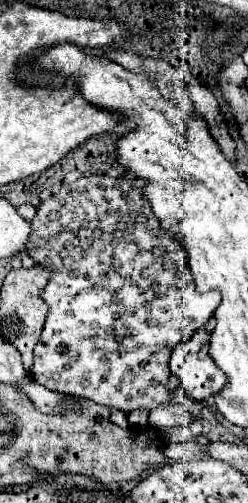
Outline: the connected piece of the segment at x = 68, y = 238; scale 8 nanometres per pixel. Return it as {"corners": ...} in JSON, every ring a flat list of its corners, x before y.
{"corners":[[90,175,90,177,80,177,72,183,62,183,62,189,58,195,38,205,38,213,32,219,32,225,34,225,34,237,30,241,28,255,36,259,42,267,52,267,52,279,46,285,46,291,42,291,42,299,48,303,50,311,44,323,42,337,34,347,34,365,30,371,32,379,58,393,84,395,84,397,92,395,92,401,112,407,112,409,122,409,122,411,134,411,138,407,154,409,160,403,172,403,170,393,166,391,166,383,170,379,170,369,168,369,170,357,178,343,188,341,198,329,202,329,208,323,208,319,212,317,212,311,218,307,220,293,214,293,214,291,198,293,194,289,190,267,186,265,186,251,182,249,182,245,178,245,178,241,162,233,162,227,158,225,158,219,154,217,150,209,150,203,142,197,142,181,138,181,136,177,112,179,106,175]]}

